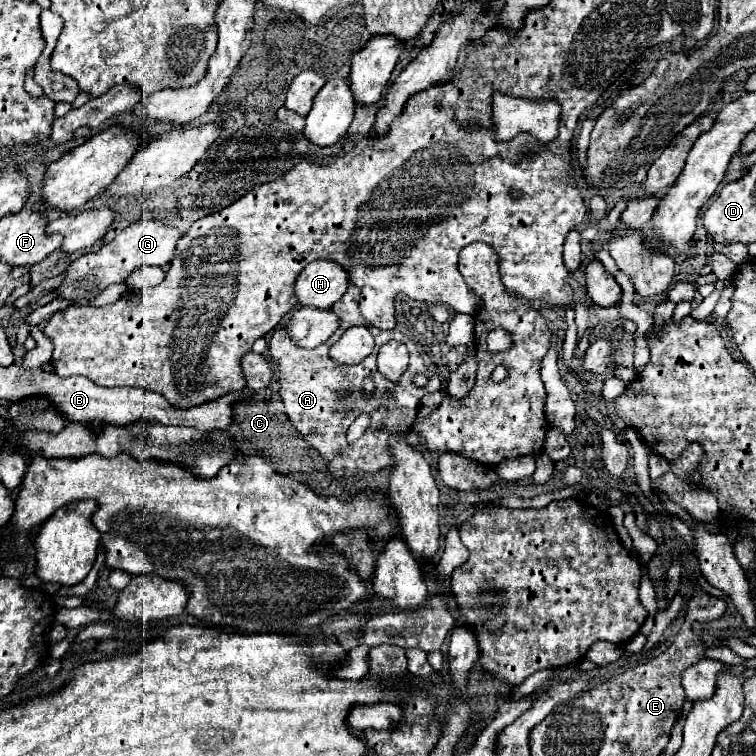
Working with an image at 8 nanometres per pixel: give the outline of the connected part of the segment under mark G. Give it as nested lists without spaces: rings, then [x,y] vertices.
[[[136,221],[130,227],[126,227],[122,233],[118,233],[110,243],[106,243],[96,253],[84,253],[80,259],[76,259],[68,267],[66,281],[58,287],[60,295],[64,299],[76,301],[76,305],[90,305],[90,301],[96,299],[98,293],[102,293],[108,285],[124,283],[124,279],[140,265],[168,265],[176,255],[176,243],[182,239],[182,233],[178,229],[166,227],[158,221]]]

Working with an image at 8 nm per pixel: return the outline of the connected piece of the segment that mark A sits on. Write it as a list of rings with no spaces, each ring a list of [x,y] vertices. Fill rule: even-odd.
[[[350,283],[348,291],[344,293],[344,297],[334,305],[334,311],[340,313],[340,327],[338,331],[320,347],[316,349],[302,349],[287,337],[287,330],[285,327],[279,327],[274,331],[270,345],[268,345],[268,355],[274,363],[274,367],[280,373],[280,393],[282,393],[282,403],[286,407],[286,413],[292,421],[292,425],[300,431],[300,435],[304,435],[310,445],[326,459],[326,467],[332,473],[334,479],[344,479],[344,477],[352,477],[358,471],[360,473],[376,473],[382,469],[392,469],[392,453],[390,453],[390,445],[388,445],[388,433],[408,433],[412,429],[412,423],[416,419],[418,413],[418,403],[424,395],[440,391],[442,389],[442,381],[438,375],[430,373],[428,367],[424,365],[418,347],[398,329],[392,331],[380,331],[370,327],[370,333],[374,335],[376,347],[374,351],[362,361],[362,365],[354,365],[354,367],[342,367],[330,361],[328,357],[328,349],[342,337],[342,333],[354,325],[366,325],[364,317],[358,311],[358,287],[354,283]],[[388,341],[400,341],[408,347],[410,351],[410,373],[404,373],[400,385],[386,381],[378,371],[376,371],[376,355],[378,349],[388,343]],[[414,375],[426,375],[428,383],[426,387],[416,387],[414,393],[414,383],[412,377]],[[366,377],[372,377],[376,381],[376,393],[372,399],[364,399],[364,395],[360,393],[360,385]],[[384,393],[390,393],[390,399],[382,399]],[[368,413],[374,421],[370,421],[370,427],[366,429],[366,433],[354,441],[348,443],[346,441],[346,431],[352,425],[352,421],[362,415]],[[380,413],[380,421],[378,419]]]

